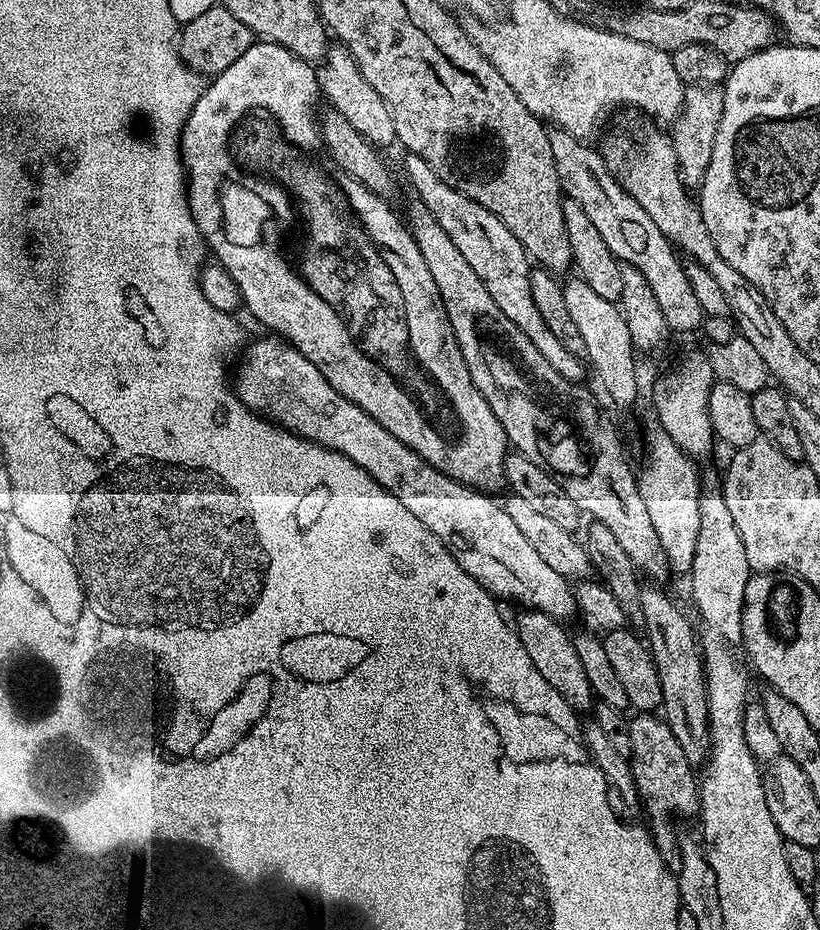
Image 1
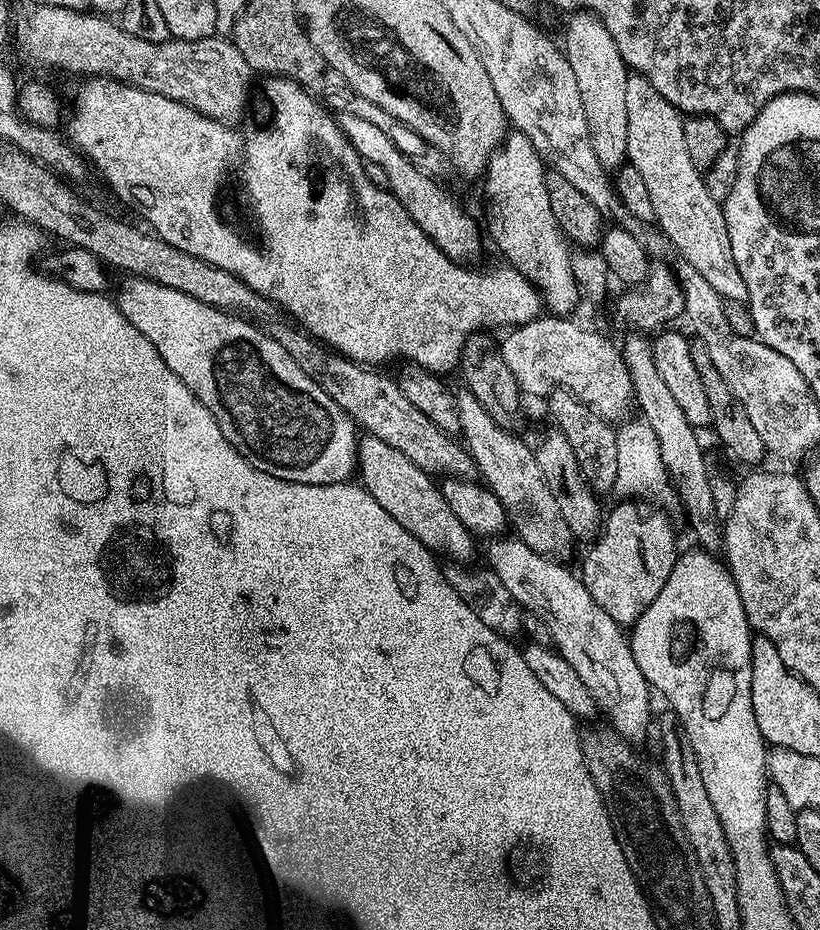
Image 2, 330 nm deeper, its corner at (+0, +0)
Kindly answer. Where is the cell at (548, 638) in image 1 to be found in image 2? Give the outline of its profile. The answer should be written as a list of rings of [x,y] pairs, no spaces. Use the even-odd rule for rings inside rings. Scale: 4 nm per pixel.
[[[367,434],[359,437],[356,462],[359,483],[372,495],[374,502],[378,502],[378,506],[390,514],[390,518],[395,518],[399,524],[406,526],[406,530],[410,530],[410,534],[414,534],[414,538],[418,538],[418,542],[422,542],[433,553],[446,552],[449,559],[471,561],[468,559],[475,554],[477,541],[466,530],[466,526],[458,522],[454,510],[450,510],[446,498],[442,498],[439,483],[429,473],[414,466],[406,454],[394,450],[394,446],[382,442],[382,438]]]

